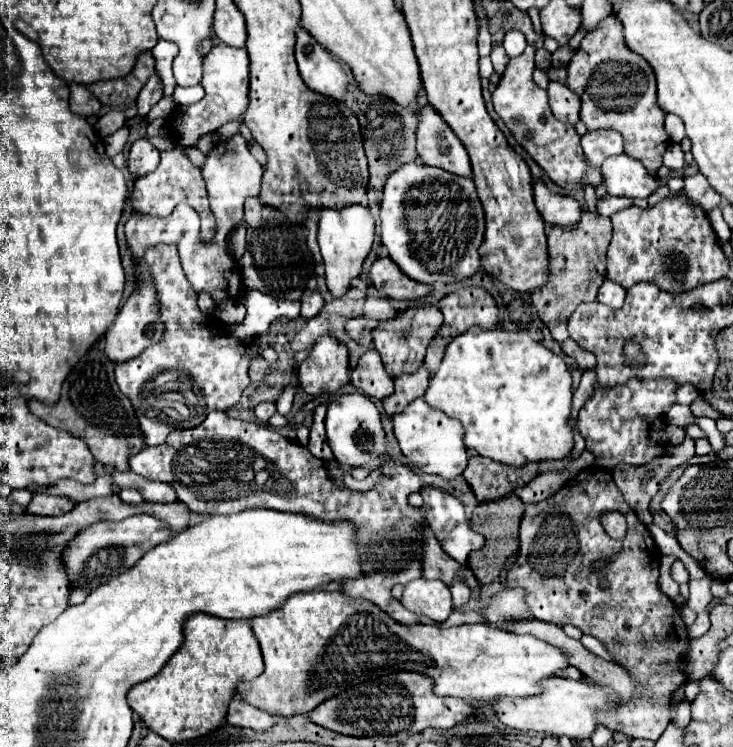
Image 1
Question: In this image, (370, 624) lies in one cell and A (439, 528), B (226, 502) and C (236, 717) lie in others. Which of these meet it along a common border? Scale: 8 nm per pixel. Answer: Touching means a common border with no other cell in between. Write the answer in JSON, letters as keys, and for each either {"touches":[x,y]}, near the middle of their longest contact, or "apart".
{"A":"apart","B":{"touches":[379,608]},"C":{"touches":[257,706]}}

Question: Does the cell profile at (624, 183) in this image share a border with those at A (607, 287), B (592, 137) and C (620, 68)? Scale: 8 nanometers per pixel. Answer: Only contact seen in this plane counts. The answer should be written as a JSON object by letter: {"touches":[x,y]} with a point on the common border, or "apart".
{"A":"apart","B":{"touches":[610,156]},"C":{"touches":[639,162]}}

